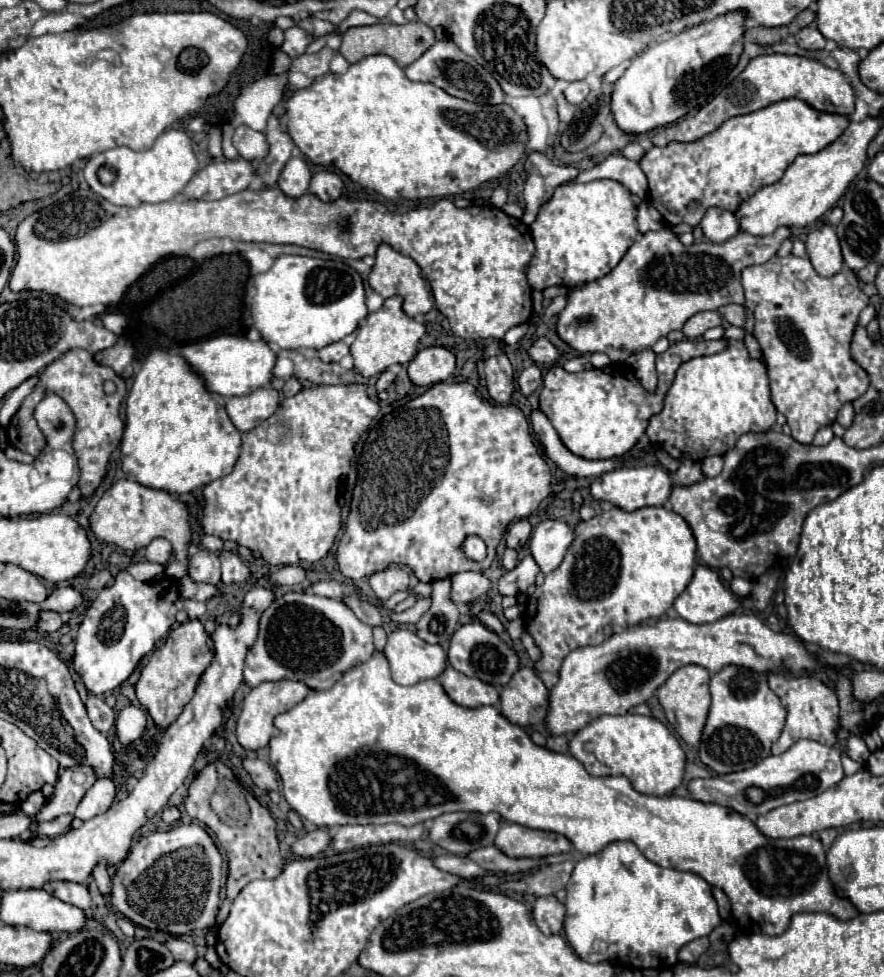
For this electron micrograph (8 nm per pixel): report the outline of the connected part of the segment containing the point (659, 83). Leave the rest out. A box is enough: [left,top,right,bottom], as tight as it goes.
[610,14,746,134]

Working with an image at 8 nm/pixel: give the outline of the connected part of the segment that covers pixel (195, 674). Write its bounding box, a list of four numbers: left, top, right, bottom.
[136,620,214,730]

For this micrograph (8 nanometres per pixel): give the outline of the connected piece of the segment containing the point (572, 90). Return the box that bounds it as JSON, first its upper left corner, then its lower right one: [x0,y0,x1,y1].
[564,80,588,104]

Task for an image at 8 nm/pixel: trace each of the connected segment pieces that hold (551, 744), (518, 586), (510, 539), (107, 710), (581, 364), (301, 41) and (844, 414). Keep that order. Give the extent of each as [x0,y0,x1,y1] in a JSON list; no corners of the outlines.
[[548,736,568,754],[500,556,540,596],[506,520,532,548],[86,696,116,732],[563,355,592,373],[278,26,314,58],[836,404,854,428]]

